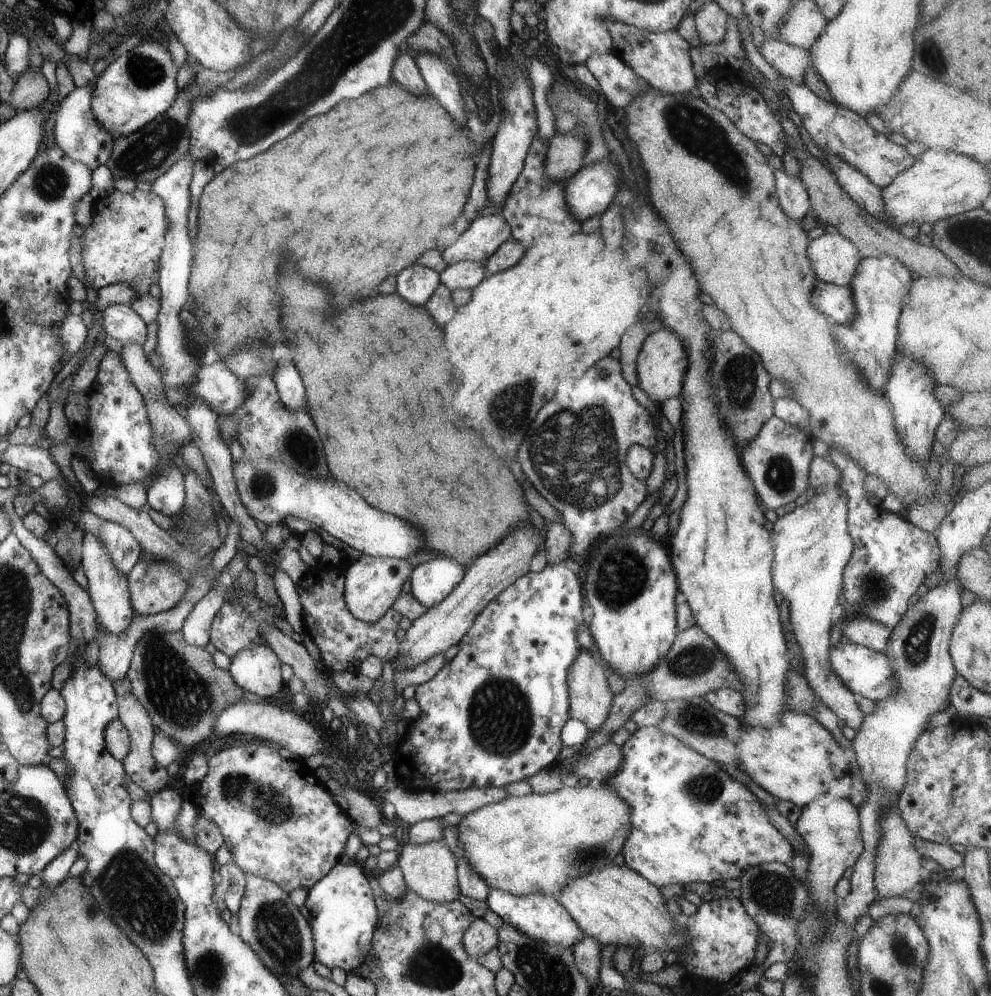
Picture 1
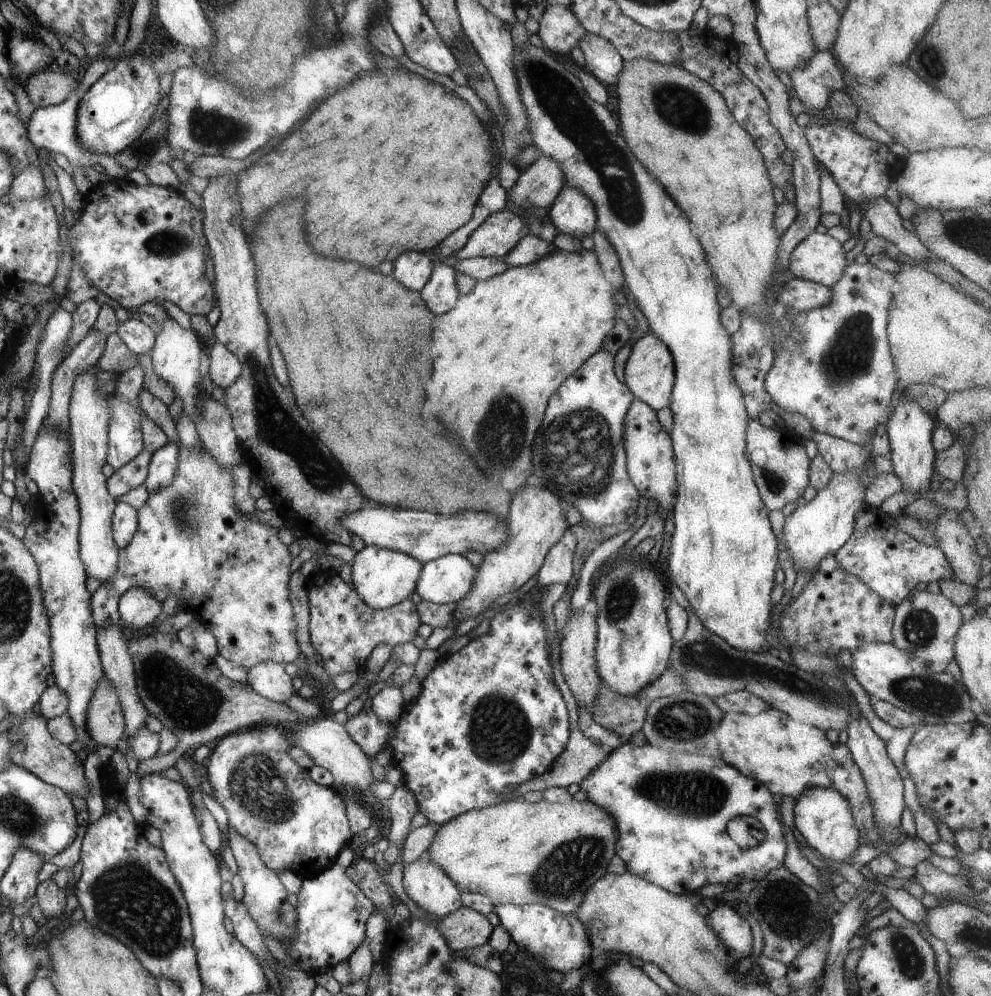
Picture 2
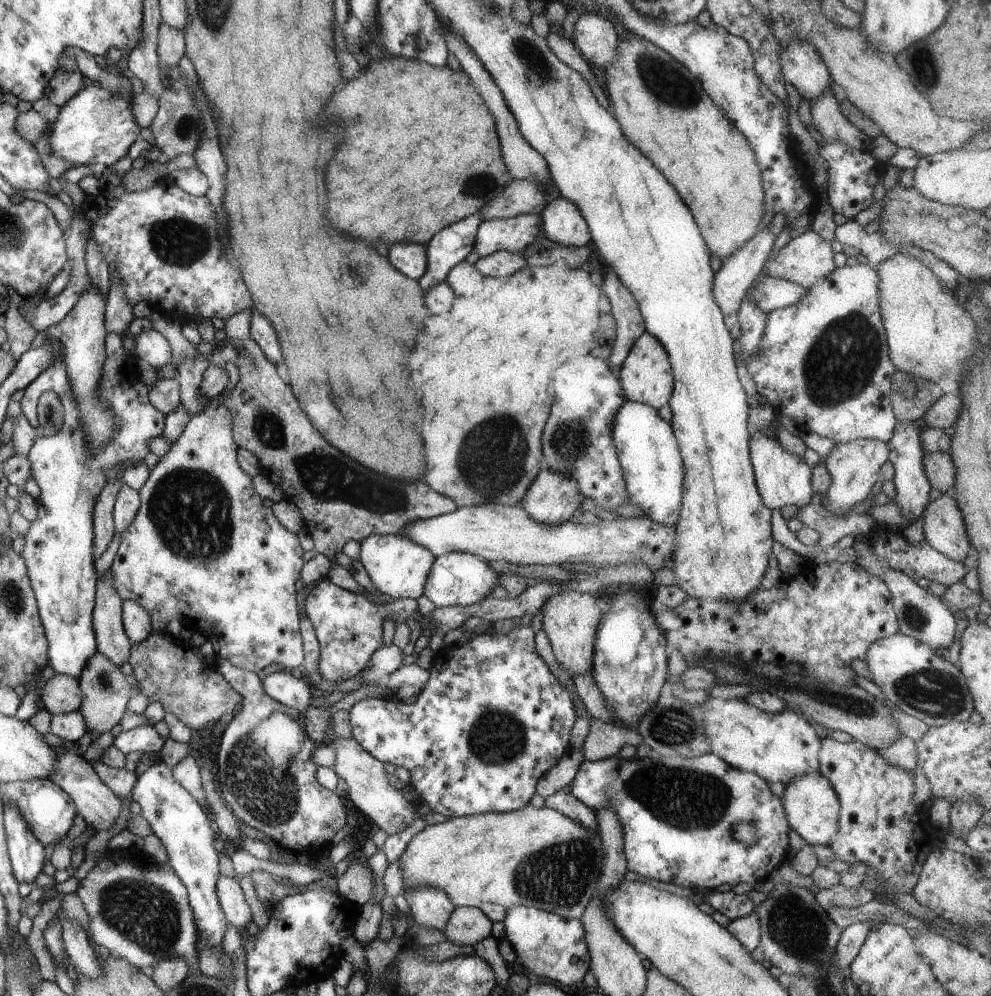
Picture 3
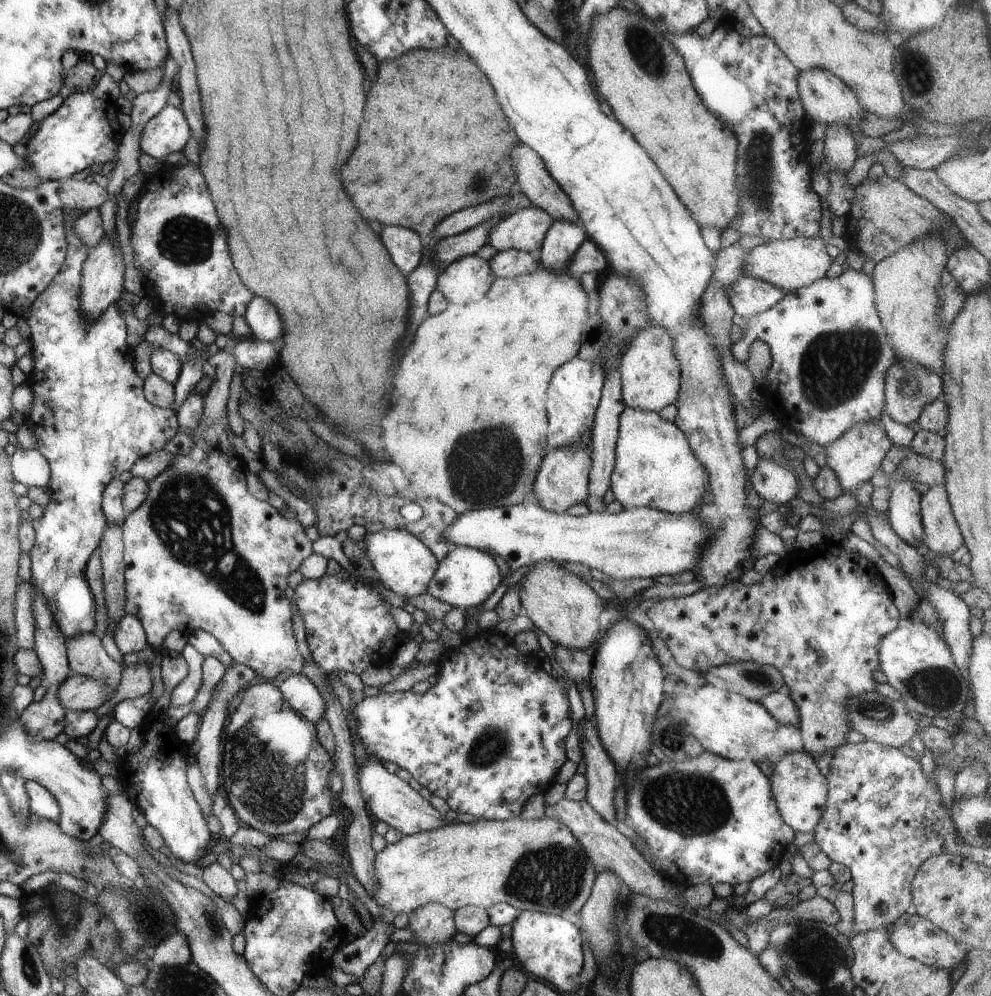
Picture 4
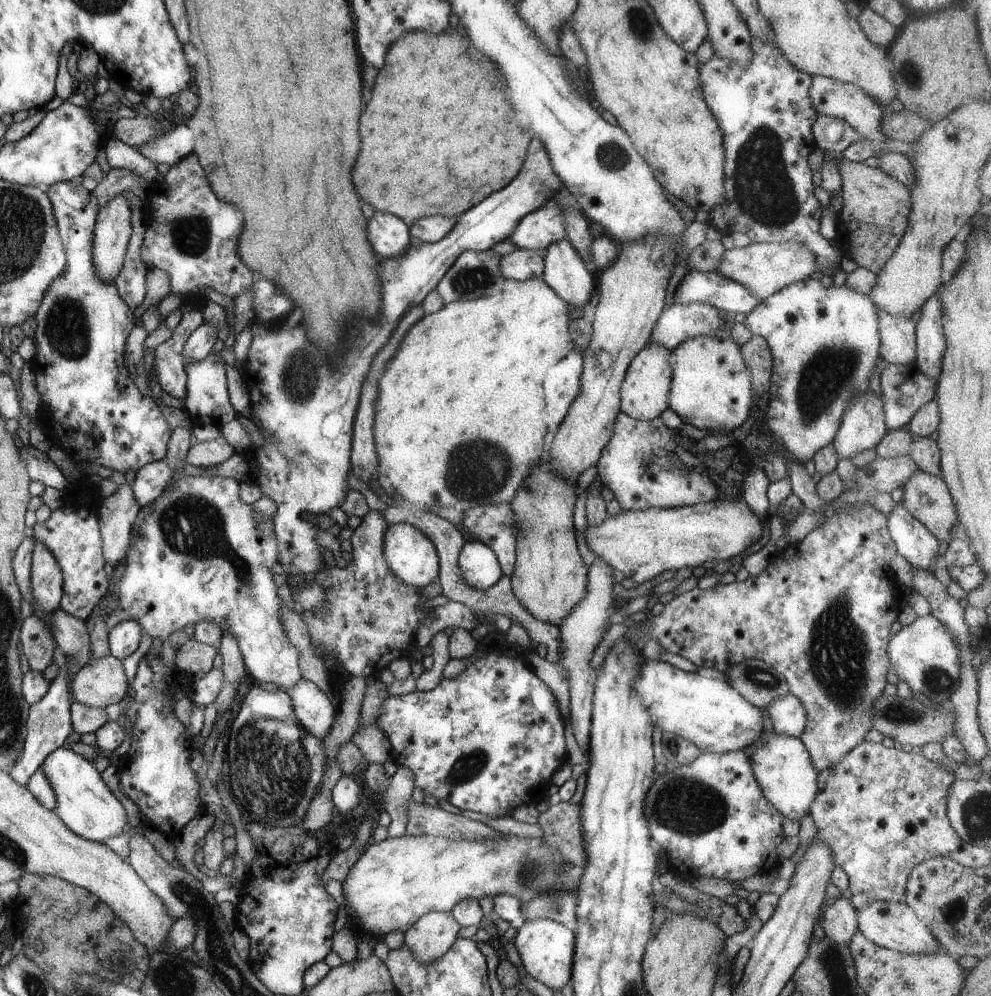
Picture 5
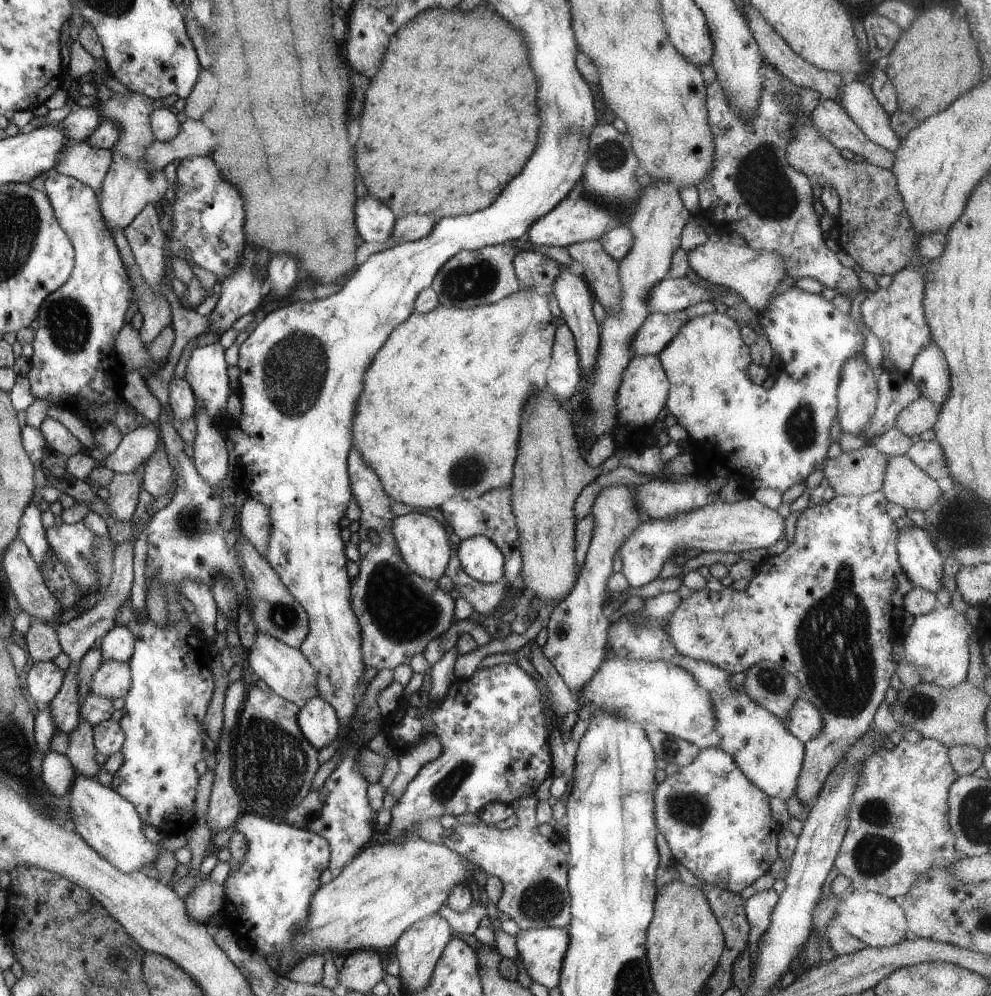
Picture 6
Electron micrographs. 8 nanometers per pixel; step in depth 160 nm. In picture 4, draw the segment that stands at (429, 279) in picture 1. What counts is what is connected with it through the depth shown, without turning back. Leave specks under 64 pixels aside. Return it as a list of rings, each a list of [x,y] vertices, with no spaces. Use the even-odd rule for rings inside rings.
[[[382,226],[380,238],[392,262],[404,274],[411,273],[423,259],[425,239],[402,226]]]

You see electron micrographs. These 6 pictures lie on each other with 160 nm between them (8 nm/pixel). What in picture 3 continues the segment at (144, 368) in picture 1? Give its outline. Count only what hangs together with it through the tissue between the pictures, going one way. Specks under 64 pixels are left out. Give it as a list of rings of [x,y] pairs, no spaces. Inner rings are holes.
[[[124,482],[107,483],[99,495],[94,512],[94,557],[98,560],[110,546],[115,537],[115,522],[113,519],[113,506],[117,494],[126,485]]]

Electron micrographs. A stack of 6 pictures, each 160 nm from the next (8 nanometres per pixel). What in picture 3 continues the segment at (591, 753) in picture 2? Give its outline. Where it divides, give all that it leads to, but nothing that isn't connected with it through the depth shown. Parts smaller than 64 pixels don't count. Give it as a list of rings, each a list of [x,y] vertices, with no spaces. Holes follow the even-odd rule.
[[[572,747],[570,754],[564,755],[558,761],[558,764],[538,781],[536,787],[538,794],[547,799],[552,793],[560,790],[561,787],[568,786],[574,780],[575,774],[584,760],[581,749]]]

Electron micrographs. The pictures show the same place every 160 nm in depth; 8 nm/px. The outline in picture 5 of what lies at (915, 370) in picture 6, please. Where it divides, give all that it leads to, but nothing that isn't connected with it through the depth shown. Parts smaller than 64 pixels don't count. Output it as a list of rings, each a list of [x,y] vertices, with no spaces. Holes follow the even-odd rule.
[[[938,294],[931,296],[921,308],[921,317],[915,326],[915,341],[916,368],[924,376],[936,381],[941,373],[941,362],[947,347]]]

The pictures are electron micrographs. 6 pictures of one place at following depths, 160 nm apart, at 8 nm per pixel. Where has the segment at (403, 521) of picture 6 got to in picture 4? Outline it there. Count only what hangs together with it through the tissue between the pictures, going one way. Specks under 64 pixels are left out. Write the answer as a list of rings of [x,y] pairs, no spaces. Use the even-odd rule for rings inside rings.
[[[382,529],[367,533],[365,538],[366,554],[372,562],[373,570],[382,584],[406,597],[415,597],[427,592],[439,562],[434,553],[411,532],[404,529]]]

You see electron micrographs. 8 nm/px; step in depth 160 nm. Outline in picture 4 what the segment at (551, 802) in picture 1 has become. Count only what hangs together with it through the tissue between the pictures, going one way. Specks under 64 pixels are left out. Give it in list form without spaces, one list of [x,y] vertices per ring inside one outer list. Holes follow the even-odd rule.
[[[520,817],[511,818],[507,821],[489,821],[482,819],[475,823],[451,822],[439,829],[422,831],[418,834],[404,835],[398,842],[387,844],[381,852],[377,852],[374,861],[374,880],[377,885],[376,894],[374,894],[377,904],[392,911],[394,916],[398,914],[412,914],[414,910],[419,909],[428,903],[438,903],[450,910],[458,910],[466,905],[476,905],[483,909],[489,909],[498,903],[506,903],[514,906],[519,911],[538,911],[551,915],[560,915],[571,918],[578,914],[584,903],[590,898],[591,890],[596,880],[597,872],[589,863],[584,849],[580,843],[575,840],[573,834],[557,820],[544,817],[542,819],[523,819]]]

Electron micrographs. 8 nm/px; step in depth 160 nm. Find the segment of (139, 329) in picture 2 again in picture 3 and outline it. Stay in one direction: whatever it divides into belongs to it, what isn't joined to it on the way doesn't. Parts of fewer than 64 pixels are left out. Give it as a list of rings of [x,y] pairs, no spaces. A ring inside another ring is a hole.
[[[156,329],[144,330],[137,335],[135,354],[154,366],[156,370],[164,364],[171,363],[172,349],[169,340]]]

